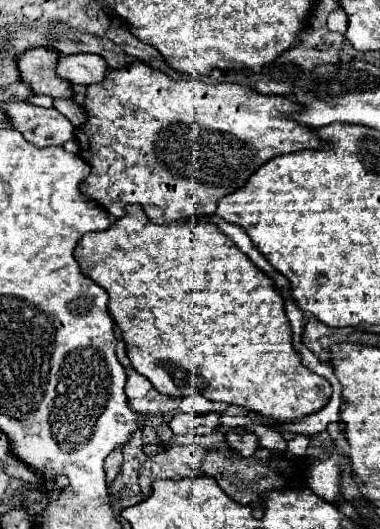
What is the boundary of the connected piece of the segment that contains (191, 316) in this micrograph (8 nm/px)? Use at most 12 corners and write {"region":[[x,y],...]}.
{"region":[[126,206],[76,250],[134,370],[294,422],[272,278],[212,222]]}

